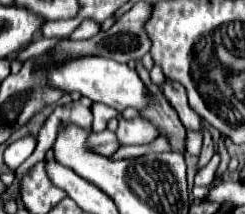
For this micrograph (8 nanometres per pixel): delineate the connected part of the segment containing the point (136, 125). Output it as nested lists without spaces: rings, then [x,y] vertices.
[[[137,115],[133,119],[121,119],[119,129],[117,129],[117,139],[121,145],[141,145],[141,143],[151,143],[157,139],[161,133],[159,129],[149,123],[149,119]]]

